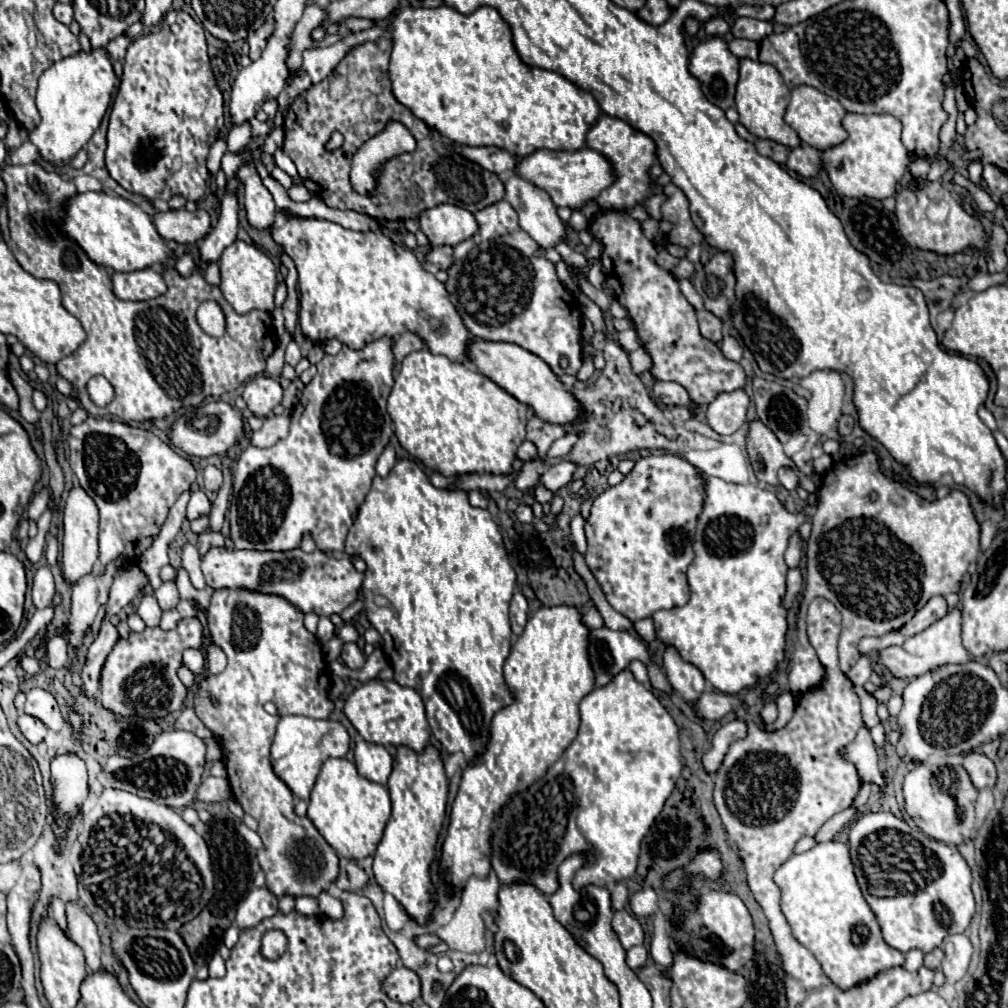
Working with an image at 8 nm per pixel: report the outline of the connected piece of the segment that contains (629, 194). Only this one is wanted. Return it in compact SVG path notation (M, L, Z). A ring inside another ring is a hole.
M602 114L600 120L590 128L588 138L586 138L586 146L604 154L612 162L614 172L616 172L616 182L598 196L600 206L616 208L616 210L618 208L630 210L652 194L652 180L648 176L648 170L656 162L656 144L648 134L632 128L628 122L624 122L620 118Z

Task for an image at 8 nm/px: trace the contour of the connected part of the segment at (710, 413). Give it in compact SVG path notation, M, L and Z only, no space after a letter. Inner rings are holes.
M742 388L736 392L720 392L720 396L708 404L706 420L718 434L732 434L746 422L748 404L750 398Z

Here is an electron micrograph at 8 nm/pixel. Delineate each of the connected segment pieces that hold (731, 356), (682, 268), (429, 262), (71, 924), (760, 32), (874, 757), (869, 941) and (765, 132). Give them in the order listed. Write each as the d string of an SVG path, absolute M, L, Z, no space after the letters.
M724 336L720 350L722 350L722 354L728 360L734 360L734 362L740 362L742 360L742 346L740 346L740 342L734 336Z
M686 258L680 260L676 268L672 270L672 274L677 279L690 278L694 273L694 265Z
M440 246L440 248L432 248L426 258L424 258L424 268L432 274L436 274L438 270L448 270L452 266L452 246Z
M78 900L66 902L66 922L68 922L68 934L70 938L84 950L88 970L96 972L100 970L100 936L96 930L94 920L86 912L86 908Z
M738 18L732 26L734 38L748 38L748 40L760 42L768 34L772 34L772 22L762 22L756 18Z
M866 726L858 730L858 736L842 750L842 756L856 766L862 782L880 782L882 774L878 770L878 750Z
M836 840L824 842L824 844L816 844L814 848L810 848L808 852L790 856L774 874L774 882L780 886L782 890L782 914L786 916L788 924L792 926L792 932L796 936L796 940L800 944L804 944L822 964L822 970L826 972L826 976L840 988L852 988L862 980L868 980L872 976L876 976L878 972L892 968L892 966L902 966L904 964L904 954L898 952L896 948L888 946L882 938L878 920L872 912L872 908L868 906L868 902L864 900L860 886L856 882L856 874L854 874L854 866L850 860L850 852L848 846Z
M748 58L740 60L740 80L736 86L734 102L740 114L740 124L744 124L754 136L776 140L778 144L784 144L788 148L798 148L802 144L798 134L784 122L784 112L790 102L790 90L784 80L780 80L780 72L774 66L752 62Z

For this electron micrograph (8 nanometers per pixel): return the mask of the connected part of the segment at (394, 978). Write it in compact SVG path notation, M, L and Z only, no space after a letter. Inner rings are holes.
M394 968L384 982L384 992L396 1002L416 1002L420 998L420 978L410 968Z

